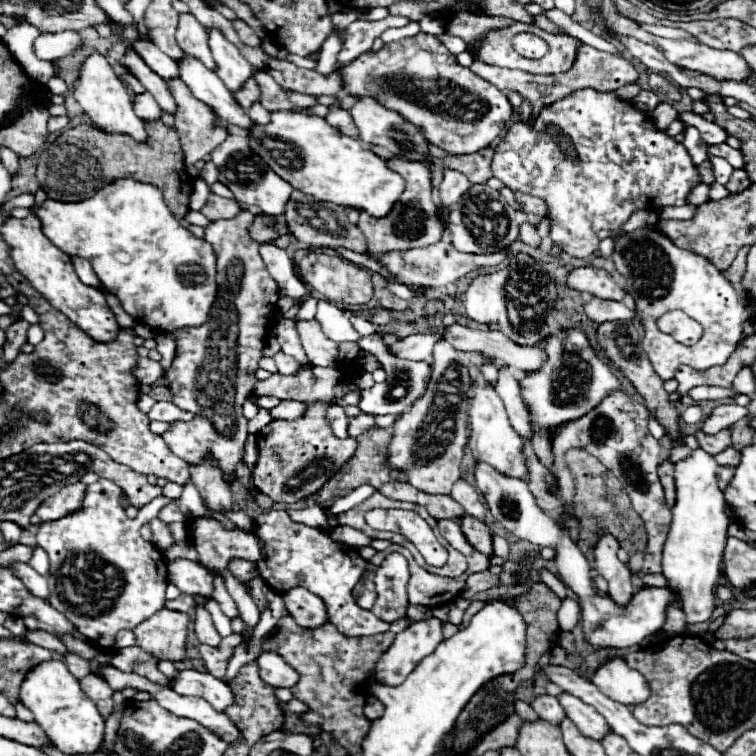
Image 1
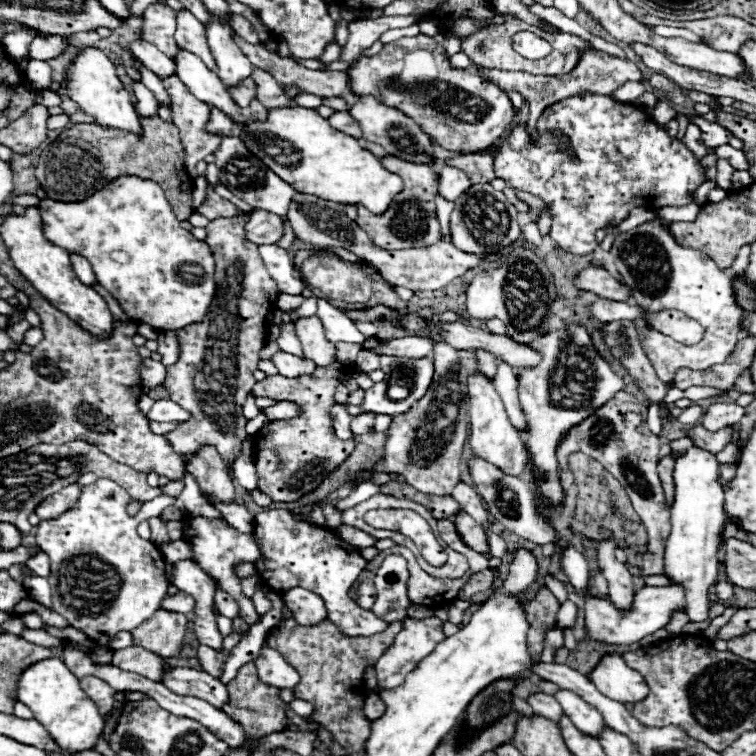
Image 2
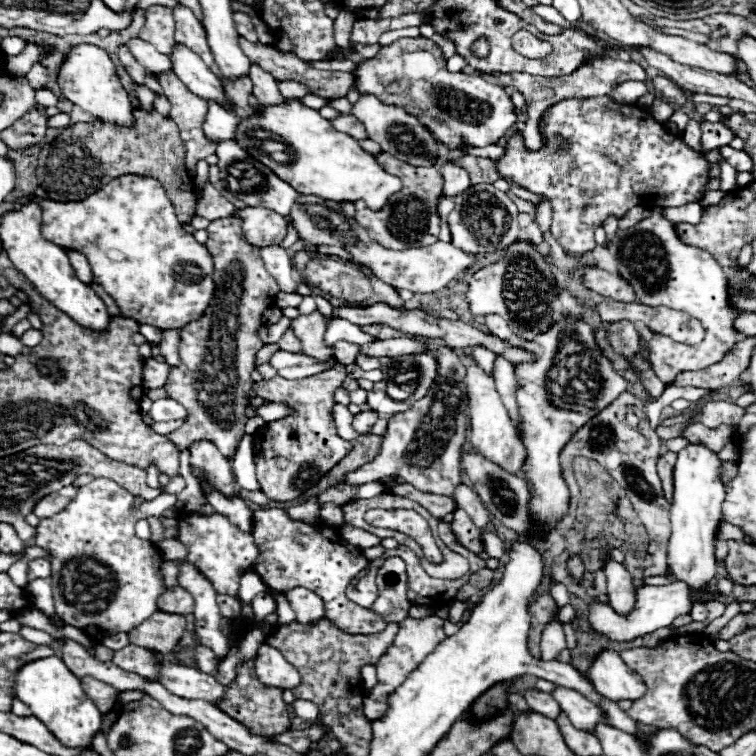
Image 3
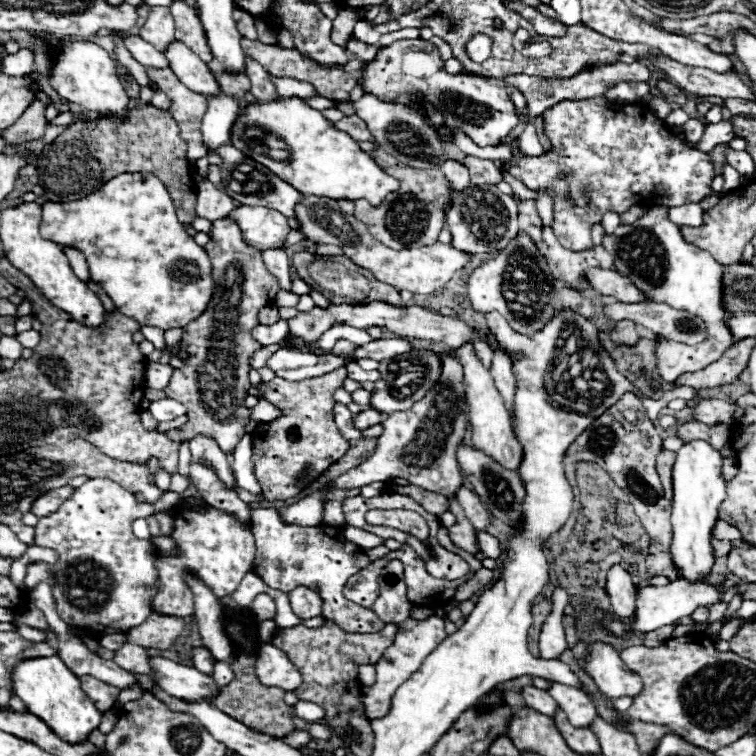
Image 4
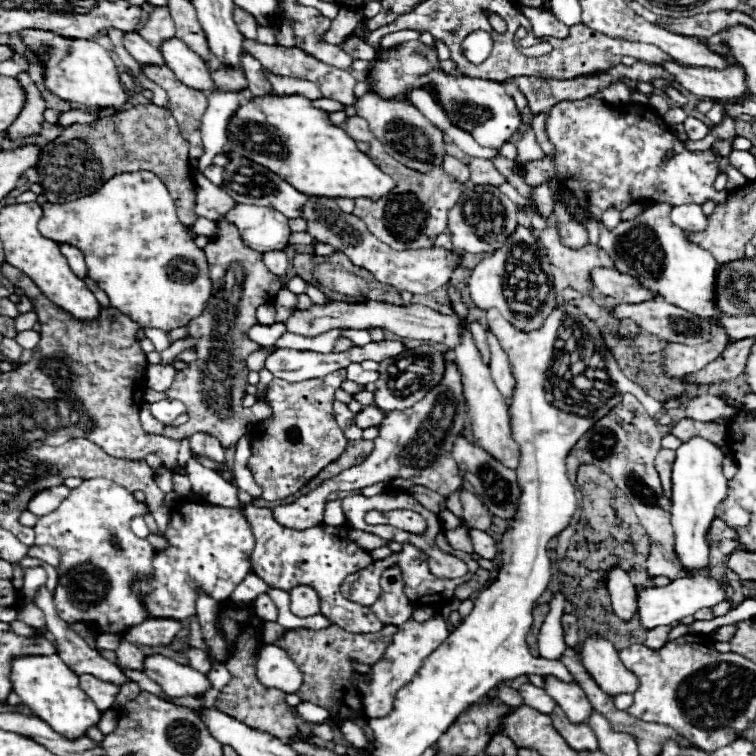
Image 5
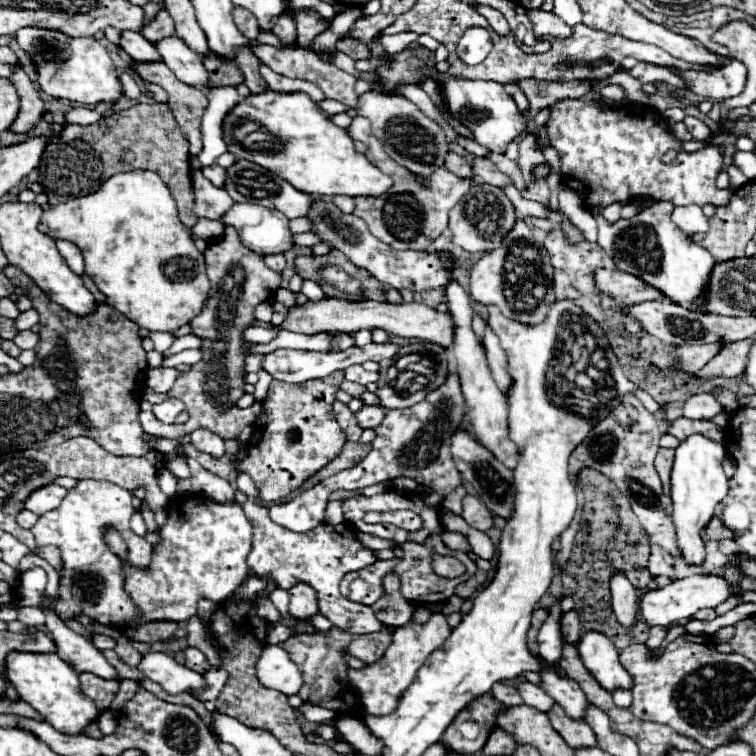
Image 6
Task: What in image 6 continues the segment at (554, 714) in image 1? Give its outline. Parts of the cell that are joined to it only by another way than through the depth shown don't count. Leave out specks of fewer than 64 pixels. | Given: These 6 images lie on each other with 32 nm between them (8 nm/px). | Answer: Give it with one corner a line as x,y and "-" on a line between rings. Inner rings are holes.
524,682
518,686
518,692
524,700
526,706
532,706
532,708
538,708
540,712
550,712
550,706
554,706
554,700
542,692
540,686
532,684
532,682

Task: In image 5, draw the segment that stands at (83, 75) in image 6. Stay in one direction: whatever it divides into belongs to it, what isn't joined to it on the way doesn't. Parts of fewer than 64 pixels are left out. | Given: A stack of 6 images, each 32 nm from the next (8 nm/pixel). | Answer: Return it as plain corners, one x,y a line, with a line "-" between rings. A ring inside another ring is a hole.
22,30
22,36
24,36
24,44
28,44
28,50
44,58
46,64
44,82
52,94
68,102
84,104
86,110
106,108
116,112
128,100
124,86
118,78
114,60
110,58
108,50
104,50
94,40
82,40
82,38
70,40
46,30

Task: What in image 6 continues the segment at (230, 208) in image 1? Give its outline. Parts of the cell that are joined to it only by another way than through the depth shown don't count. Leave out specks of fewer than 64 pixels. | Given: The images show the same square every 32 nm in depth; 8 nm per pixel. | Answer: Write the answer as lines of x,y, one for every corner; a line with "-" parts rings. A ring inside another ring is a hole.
192,170
190,176
194,184
194,214
198,218
220,220
230,210
234,200
224,188
216,188
210,180
206,180
200,170

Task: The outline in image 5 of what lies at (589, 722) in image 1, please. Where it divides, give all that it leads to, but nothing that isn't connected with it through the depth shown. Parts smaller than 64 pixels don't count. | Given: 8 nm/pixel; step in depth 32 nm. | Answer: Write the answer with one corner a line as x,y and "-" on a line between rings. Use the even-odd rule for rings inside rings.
546,678
544,690
550,692
556,704
566,712
570,722
588,724
594,708
578,684
564,684
556,678

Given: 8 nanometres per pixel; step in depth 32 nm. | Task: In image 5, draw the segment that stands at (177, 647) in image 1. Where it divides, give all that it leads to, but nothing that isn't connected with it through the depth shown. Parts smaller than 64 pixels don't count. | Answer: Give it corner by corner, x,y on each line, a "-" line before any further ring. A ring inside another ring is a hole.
150,618
134,628
130,628
124,638
128,642
147,646
168,646
174,636
182,630
180,620
170,618

